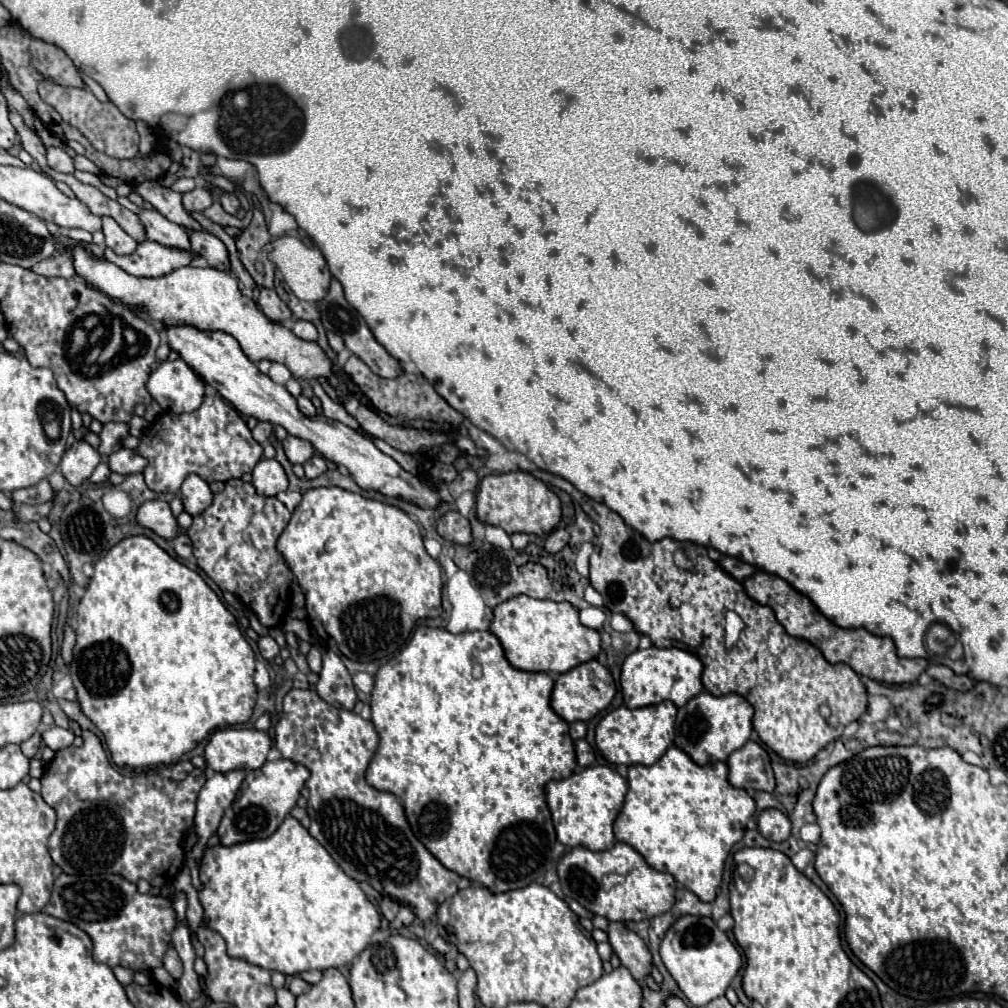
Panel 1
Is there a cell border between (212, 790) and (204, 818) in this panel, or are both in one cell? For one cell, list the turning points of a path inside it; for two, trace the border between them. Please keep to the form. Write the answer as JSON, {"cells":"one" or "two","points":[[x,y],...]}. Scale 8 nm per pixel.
{"cells":"one","points":[[211,804]]}

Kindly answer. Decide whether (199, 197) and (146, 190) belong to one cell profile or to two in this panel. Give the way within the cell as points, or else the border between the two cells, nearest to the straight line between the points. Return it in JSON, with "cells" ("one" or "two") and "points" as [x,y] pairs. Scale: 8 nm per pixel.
{"cells":"two","points":[[182,195],[182,202],[185,206],[185,209],[189,211],[189,213],[192,213]]}

